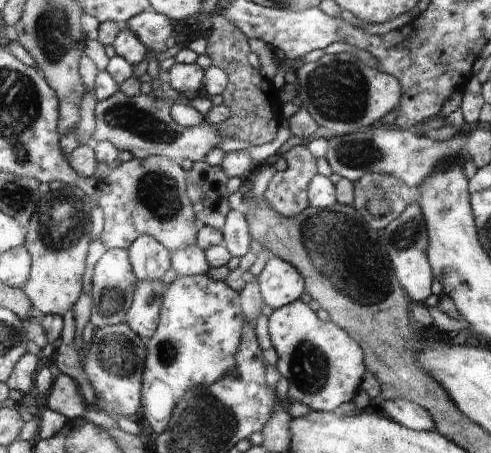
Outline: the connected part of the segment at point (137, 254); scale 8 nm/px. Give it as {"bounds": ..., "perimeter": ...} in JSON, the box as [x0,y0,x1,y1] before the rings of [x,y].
{"bounds":[130,234,173,283],"perimeter":[[[151,234],[138,238],[130,250],[140,283],[162,280],[170,266],[173,266],[173,252]]]}

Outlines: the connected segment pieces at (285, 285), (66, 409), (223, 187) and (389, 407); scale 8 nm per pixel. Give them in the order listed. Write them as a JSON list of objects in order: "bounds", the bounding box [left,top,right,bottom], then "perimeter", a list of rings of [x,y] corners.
[{"bounds":[258,256,304,309],"perimeter":[[[270,256],[258,276],[258,286],[265,304],[282,309],[302,296],[304,279],[291,263]]]},{"bounds":[48,374,88,419],"perimeter":[[[67,374],[58,375],[49,396],[48,408],[61,412],[70,419],[86,417],[88,406],[76,379]]]},{"bounds":[188,161,231,231],"perimeter":[[[206,161],[195,163],[188,173],[188,190],[195,203],[198,222],[223,231],[231,213],[228,182],[231,175],[220,165],[212,166]]]},{"bounds":[383,398,434,431],"perimeter":[[[398,398],[398,400],[385,400],[383,409],[391,419],[395,419],[397,423],[418,431],[434,431],[434,420],[432,416],[426,412],[425,408],[418,404]]]}]

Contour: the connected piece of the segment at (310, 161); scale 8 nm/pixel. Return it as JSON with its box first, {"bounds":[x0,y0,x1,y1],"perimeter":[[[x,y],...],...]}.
{"bounds":[264,143,316,216],"perimeter":[[[302,143],[286,152],[288,168],[276,172],[266,187],[264,200],[284,216],[296,216],[310,205],[308,187],[316,176],[316,157],[310,151]]]}

